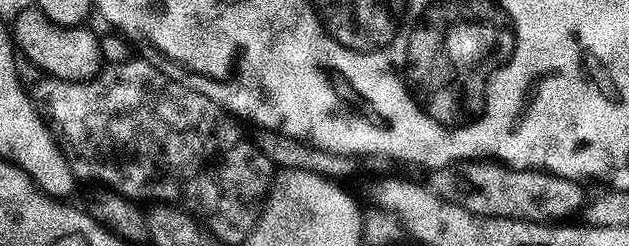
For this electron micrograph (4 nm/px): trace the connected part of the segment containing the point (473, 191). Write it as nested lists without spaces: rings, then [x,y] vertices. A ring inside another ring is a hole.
[[[463,160],[451,162],[449,166],[439,166],[428,181],[428,189],[437,198],[468,208],[468,212],[482,214],[486,218],[527,218],[530,222],[560,220],[583,207],[584,197],[577,181],[572,178],[561,178],[559,174],[547,174],[544,170],[516,170],[503,166],[493,160]]]

